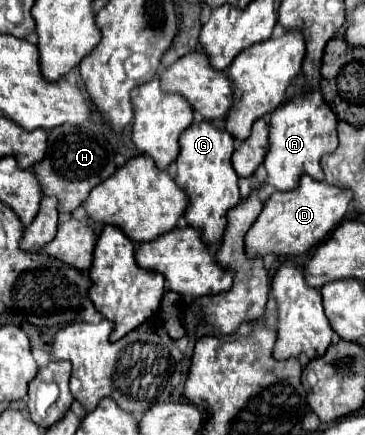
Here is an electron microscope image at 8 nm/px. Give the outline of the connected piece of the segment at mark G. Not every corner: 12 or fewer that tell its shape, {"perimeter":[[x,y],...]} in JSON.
{"perimeter":[[210,121],[180,135],[188,225],[212,245],[240,201],[234,137]]}

